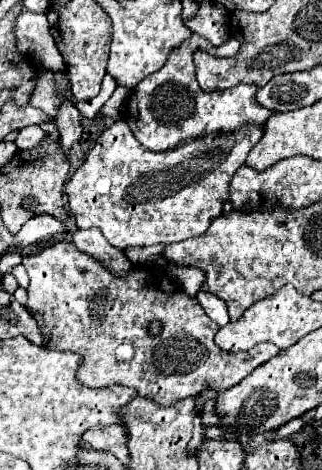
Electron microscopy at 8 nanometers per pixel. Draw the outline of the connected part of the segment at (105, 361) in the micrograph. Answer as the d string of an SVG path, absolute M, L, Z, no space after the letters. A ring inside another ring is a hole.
M61 240L33 256L23 258L23 266L27 268L31 280L27 288L27 310L39 324L39 330L43 334L43 346L49 350L69 350L79 354L83 360L77 368L77 382L83 386L105 388L111 384L121 384L135 388L139 396L153 398L159 404L175 404L181 398L197 396L205 386L227 390L279 352L279 348L269 342L257 344L241 354L229 354L221 350L213 340L219 326L205 314L199 302L181 294L179 286L155 266L135 264L129 278L115 278L107 274L107 270L103 270L99 262L87 258L87 254L79 252L77 246L67 240ZM153 320L161 322L163 326L163 330L155 336L151 336L149 330ZM121 344L127 344L131 348L131 358L117 360L115 350Z

